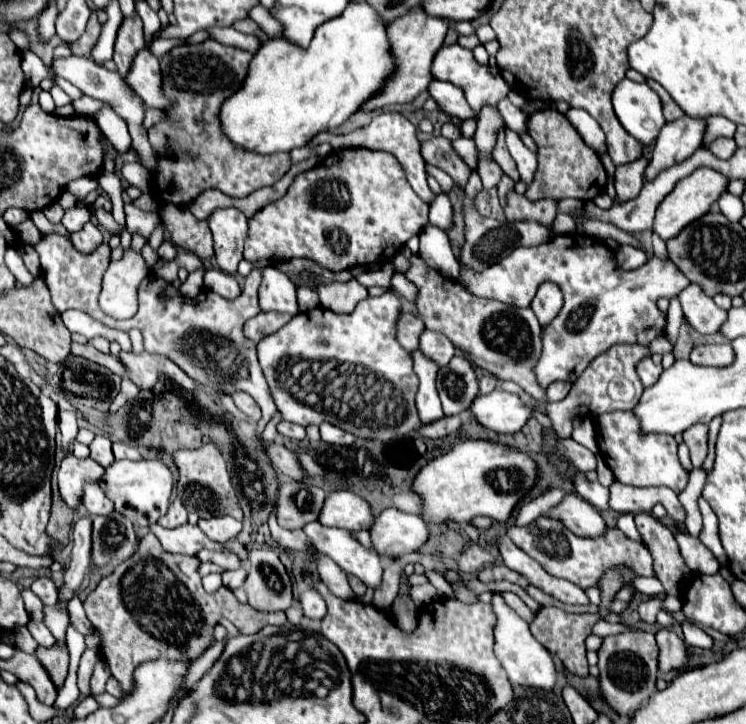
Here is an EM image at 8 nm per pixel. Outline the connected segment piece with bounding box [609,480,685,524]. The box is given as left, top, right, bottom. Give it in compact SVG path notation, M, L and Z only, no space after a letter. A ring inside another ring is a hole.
M613 482L609 486L609 508L623 514L623 512L631 512L631 514L639 514L641 512L651 512L651 508L659 502L667 508L669 516L677 522L683 524L685 520L685 510L677 498L675 492L667 490L667 488L637 488L637 486L627 486L621 482Z

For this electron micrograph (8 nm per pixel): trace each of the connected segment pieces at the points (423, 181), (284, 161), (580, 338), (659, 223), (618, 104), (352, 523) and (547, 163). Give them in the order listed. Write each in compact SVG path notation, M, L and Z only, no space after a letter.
M385 112L385 114L379 114L371 120L371 124L367 128L359 128L351 134L345 134L345 136L337 136L337 134L331 134L331 132L323 132L323 134L317 134L315 138L311 138L309 144L317 146L321 142L329 142L333 148L351 148L351 146L365 146L365 148L371 148L371 150L385 150L385 152L391 152L405 168L405 174L407 174L407 180L411 184L411 188L415 190L415 194L419 198L423 198L427 204L433 202L433 194L427 186L427 172L425 172L425 162L419 154L419 140L417 140L417 128L405 118L401 116L399 112Z
M215 40L177 46L161 58L163 88L165 94L175 100L175 104L165 112L165 122L149 128L149 140L157 154L159 146L167 142L173 150L185 148L187 152L195 154L195 158L189 160L187 154L175 154L175 158L171 158L167 150L159 154L159 172L153 178L153 194L157 196L159 204L171 202L177 206L187 206L207 188L223 190L233 198L245 198L263 186L273 186L291 168L289 152L257 154L243 150L241 146L235 146L221 130L221 104L243 86L251 58L251 52L219 44Z
M563 234L555 236L549 242L537 246L537 248L515 248L507 258L497 262L495 266L487 268L483 274L471 274L467 270L461 272L461 282L465 288L475 294L475 296L485 296L485 298L497 298L501 302L513 304L517 308L527 308L531 300L535 298L537 288L545 281L551 281L557 284L563 292L565 304L551 322L543 330L543 356L537 364L537 378L543 388L547 388L551 382L575 382L583 370L589 366L589 362L599 356L601 352L609 350L613 344L643 344L649 346L655 338L667 338L667 314L659 312L657 300L661 296L675 296L679 290L687 288L689 282L679 274L679 270L673 266L671 260L659 260L653 256L645 266L637 270L623 270L617 260L615 252L601 240L589 238L585 234Z
M707 166L697 168L693 174L689 174L681 182L677 182L675 190L663 200L663 204L659 204L655 222L653 222L653 232L657 232L663 240L679 234L679 230L683 230L683 226L691 224L695 218L701 218L703 214L709 212L711 204L717 202L723 192L727 192L727 184L729 184L729 178L723 176L721 172L707 168Z
M623 78L615 90L613 90L613 110L615 110L615 116L619 118L621 126L635 138L639 140L643 146L651 146L655 142L655 138L659 136L661 128L665 126L665 118L663 118L663 108L661 108L661 100L659 96L645 84L637 84L637 82L631 82L627 78Z
M339 490L327 496L319 522L323 522L325 526L359 532L359 530L371 530L375 516L371 512L371 506L361 496L349 490Z
M545 108L537 114L533 112L527 118L527 132L537 144L537 172L525 192L529 200L575 198L581 202L589 202L597 194L605 192L607 172L599 160L599 154L583 142L565 114L557 112L555 108Z

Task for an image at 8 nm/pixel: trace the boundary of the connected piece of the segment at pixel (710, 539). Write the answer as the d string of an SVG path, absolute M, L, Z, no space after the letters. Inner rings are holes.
M703 497L699 498L698 506L703 516L703 529L699 540L713 552L718 562L725 566L728 564L728 558L719 538L718 518Z

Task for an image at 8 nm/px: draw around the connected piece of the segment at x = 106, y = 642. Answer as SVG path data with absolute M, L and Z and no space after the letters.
M147 534L139 540L137 552L127 558L127 562L119 564L113 574L103 578L95 592L89 594L89 598L83 602L87 618L91 624L101 632L101 654L105 662L109 664L113 678L121 684L123 694L127 694L133 686L133 670L141 662L155 660L155 658L167 658L167 660L195 660L199 658L211 644L213 644L213 628L221 618L231 620L241 634L255 634L261 628L275 624L281 626L287 622L285 612L259 612L253 610L249 604L241 604L235 594L221 586L215 594L207 594L201 586L201 576L199 576L199 558L195 556L181 556L181 554L171 554L161 548L161 542L157 540L155 534Z

